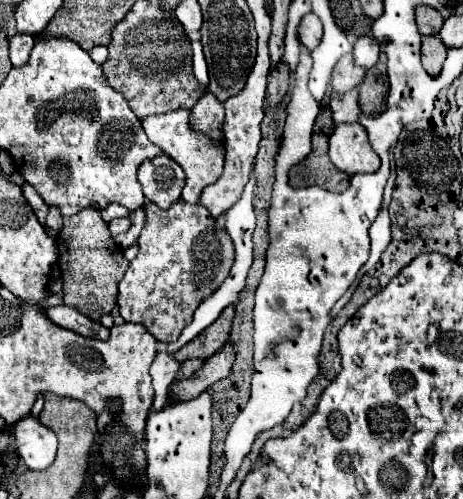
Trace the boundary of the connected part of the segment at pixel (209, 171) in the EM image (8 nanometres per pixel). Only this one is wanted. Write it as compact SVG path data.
M176 110L168 114L154 114L142 120L142 128L150 142L160 146L170 158L174 158L186 172L186 186L182 190L182 200L186 204L196 204L202 190L216 182L218 176L224 170L224 146L220 142L214 142L212 138L198 134L190 128L190 110Z

